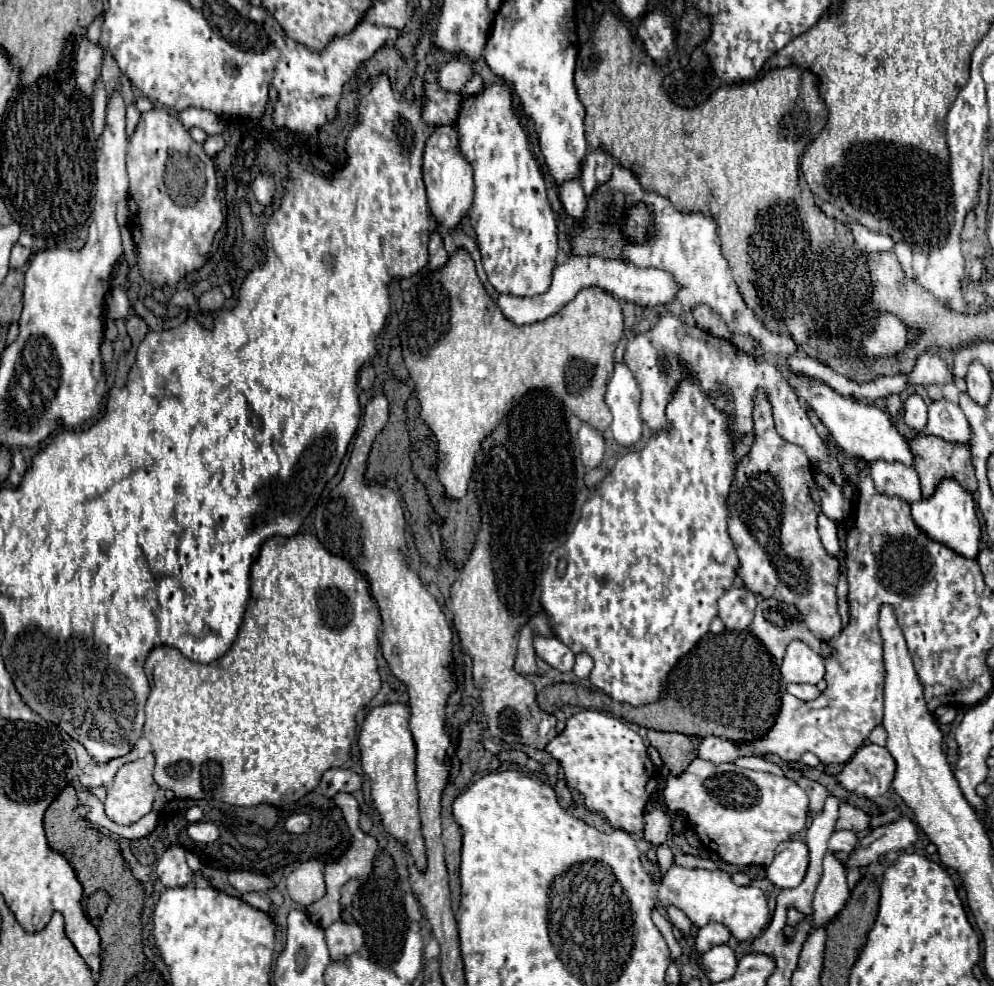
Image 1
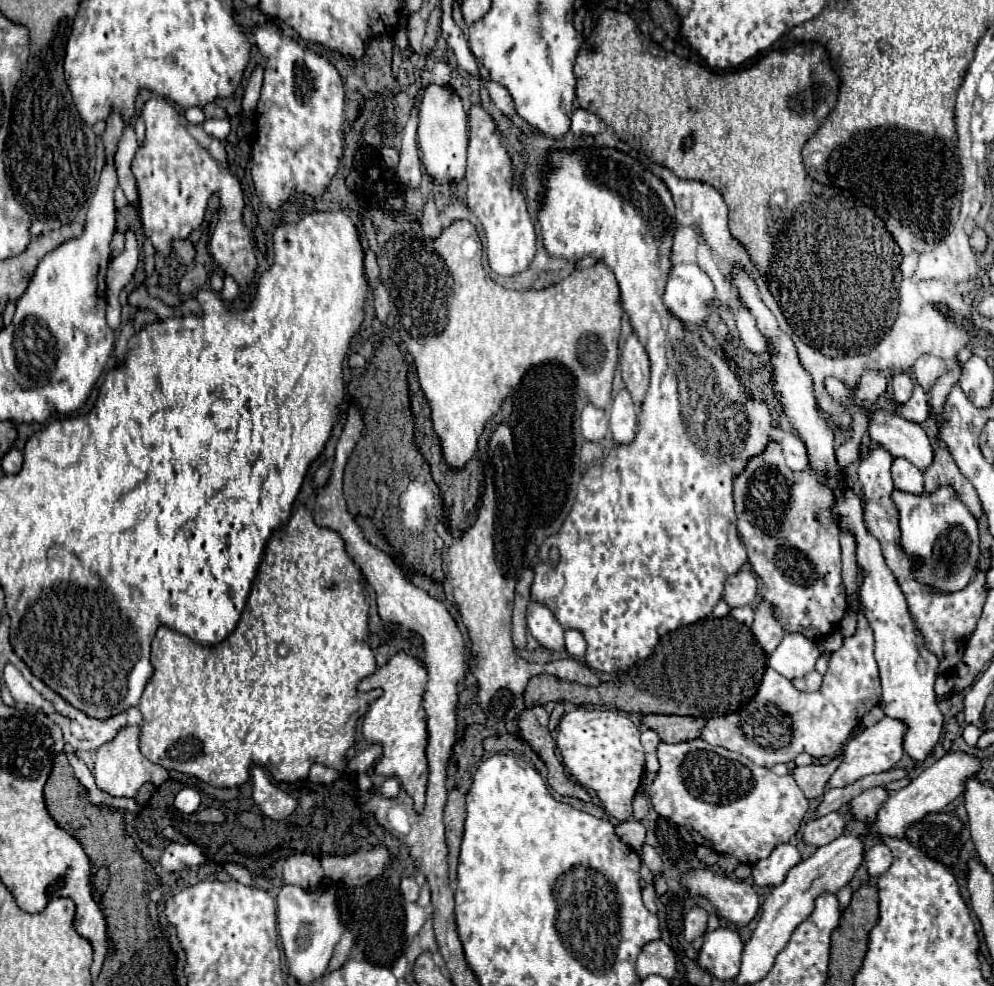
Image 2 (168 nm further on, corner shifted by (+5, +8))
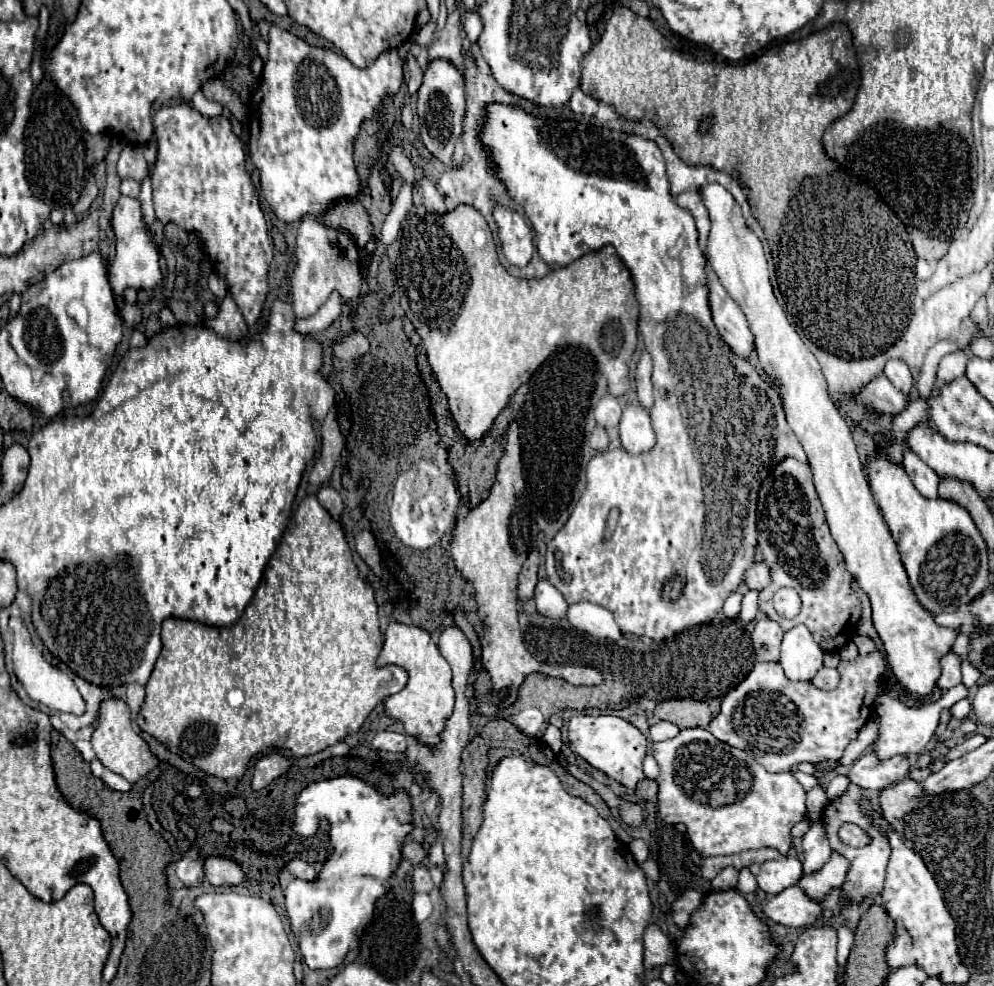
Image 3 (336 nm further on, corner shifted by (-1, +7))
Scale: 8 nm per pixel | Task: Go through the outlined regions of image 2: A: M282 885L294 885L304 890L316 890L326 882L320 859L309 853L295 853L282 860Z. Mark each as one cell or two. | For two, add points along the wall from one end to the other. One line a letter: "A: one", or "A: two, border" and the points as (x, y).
A: one

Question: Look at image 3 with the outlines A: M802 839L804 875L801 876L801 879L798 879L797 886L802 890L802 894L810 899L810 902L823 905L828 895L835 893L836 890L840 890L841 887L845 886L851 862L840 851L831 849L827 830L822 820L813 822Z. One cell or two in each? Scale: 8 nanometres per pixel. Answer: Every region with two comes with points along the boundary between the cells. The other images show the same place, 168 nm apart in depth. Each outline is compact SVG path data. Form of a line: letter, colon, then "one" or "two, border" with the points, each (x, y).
A: two, border (831, 849), (828, 858), (819, 867), (804, 874)

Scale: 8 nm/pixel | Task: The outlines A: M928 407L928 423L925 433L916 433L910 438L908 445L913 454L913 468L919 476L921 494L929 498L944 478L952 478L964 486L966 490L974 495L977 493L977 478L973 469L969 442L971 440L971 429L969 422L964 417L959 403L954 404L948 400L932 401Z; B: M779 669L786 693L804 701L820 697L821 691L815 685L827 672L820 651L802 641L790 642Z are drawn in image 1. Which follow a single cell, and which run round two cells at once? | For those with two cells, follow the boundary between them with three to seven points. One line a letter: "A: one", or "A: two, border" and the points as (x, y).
A: two, border (924, 434), (933, 434), (945, 441), (968, 446)
B: two, border (784, 685), (789, 682), (811, 683), (814, 685)

